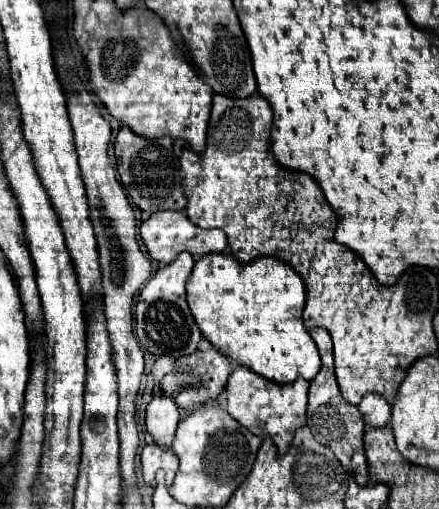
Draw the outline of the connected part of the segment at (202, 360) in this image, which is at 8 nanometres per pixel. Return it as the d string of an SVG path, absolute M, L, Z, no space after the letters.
M211 347L209 351L195 351L187 357L179 359L179 369L167 373L161 379L161 389L167 397L173 397L173 401L181 407L181 409L191 409L191 407L199 407L207 401L215 401L221 391L227 385L227 379L231 375L231 359L227 355L223 355L219 349Z

